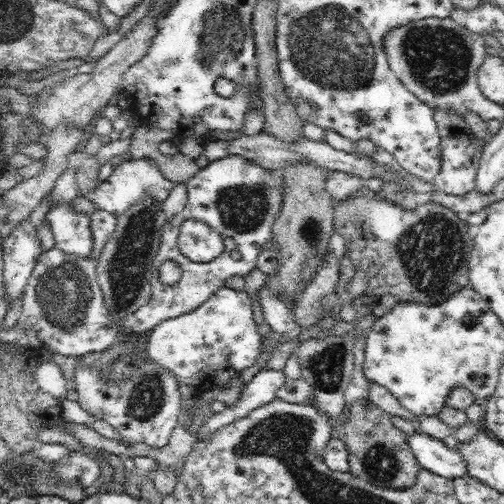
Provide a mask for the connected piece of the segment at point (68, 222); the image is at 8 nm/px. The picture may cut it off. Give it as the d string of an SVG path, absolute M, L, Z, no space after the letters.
M68 202L54 206L46 215L46 222L51 224L54 235L55 248L65 254L89 258L94 247L91 216L75 212L70 205Z

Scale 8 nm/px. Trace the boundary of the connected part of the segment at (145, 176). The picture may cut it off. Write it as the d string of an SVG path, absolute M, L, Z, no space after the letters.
M128 159L123 164L116 166L113 173L94 188L94 190L88 190L88 192L82 194L82 196L92 201L98 209L116 216L122 215L133 205L140 203L145 196L152 197L152 199L156 199L156 201L160 201L160 203L166 201L173 186L174 183L162 174L162 171L158 168L154 159Z

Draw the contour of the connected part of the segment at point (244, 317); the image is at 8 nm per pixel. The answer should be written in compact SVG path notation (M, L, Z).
M225 286L219 288L206 302L188 314L169 318L160 322L147 335L148 347L145 358L153 360L173 374L179 382L182 398L192 398L205 391L212 392L220 387L230 386L240 373L256 363L261 354L263 339L256 331L256 322L252 316L252 303L246 291L238 291Z

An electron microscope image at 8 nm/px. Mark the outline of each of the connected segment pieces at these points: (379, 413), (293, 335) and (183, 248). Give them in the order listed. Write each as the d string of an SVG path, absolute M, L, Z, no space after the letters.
M369 397L356 400L349 411L346 422L340 426L344 432L343 443L349 452L349 473L376 487L400 490L414 486L421 466L408 446L407 435L394 426L391 416Z
M263 286L259 292L259 302L266 322L271 326L274 333L282 335L284 341L296 340L304 328L298 325L294 319L292 306L279 299L268 287Z
M189 219L180 226L178 249L192 262L212 262L223 253L221 235L205 222Z

